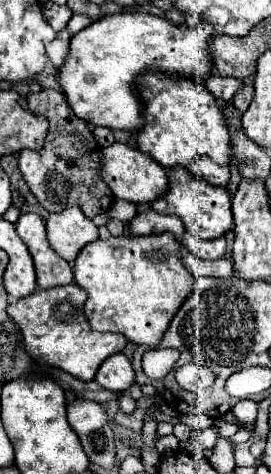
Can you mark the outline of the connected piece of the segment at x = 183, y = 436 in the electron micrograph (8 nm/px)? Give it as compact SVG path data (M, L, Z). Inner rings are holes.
M177 414L177 424L173 426L175 430L173 430L173 434L177 436L177 440L179 442L185 442L185 440L189 440L189 434L191 434L191 428L189 428L189 424L185 424L183 420L181 420L181 416Z

